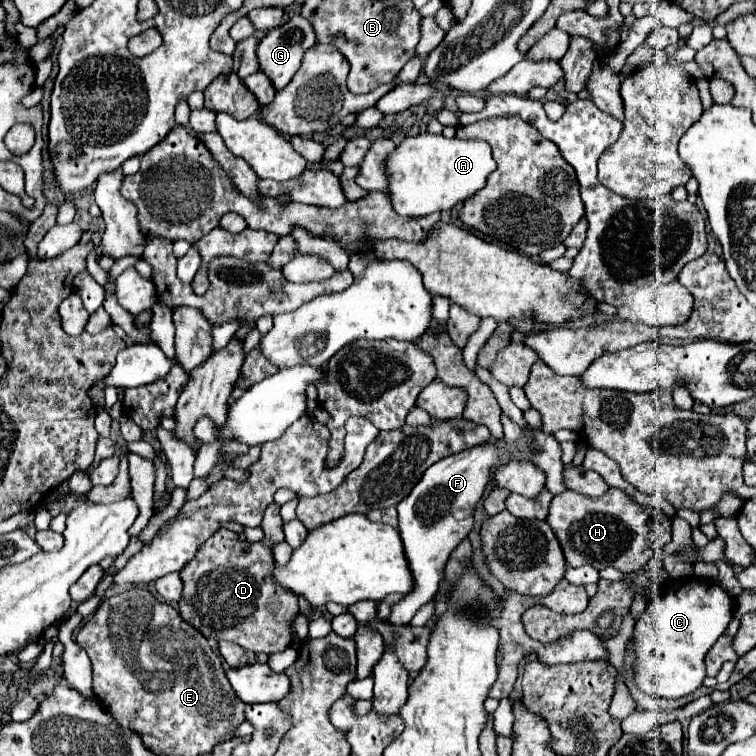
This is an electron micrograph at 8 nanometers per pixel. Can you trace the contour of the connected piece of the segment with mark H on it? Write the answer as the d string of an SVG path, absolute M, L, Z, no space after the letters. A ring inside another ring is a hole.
M618 488L608 490L602 498L582 496L572 490L570 494L560 494L554 498L546 522L556 534L568 566L590 564L596 566L596 570L612 566L626 574L638 572L648 564L656 550L662 554L664 546L672 540L670 516L654 508L636 506L636 502Z

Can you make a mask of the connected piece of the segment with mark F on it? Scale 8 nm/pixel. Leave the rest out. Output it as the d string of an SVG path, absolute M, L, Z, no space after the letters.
M490 440L470 450L452 454L432 464L424 472L422 480L414 486L414 490L398 504L398 518L400 518L398 530L416 584L414 584L414 594L404 596L398 604L392 606L392 614L388 618L390 624L406 626L412 620L412 616L418 612L418 608L422 608L434 598L434 594L438 592L438 582L444 562L448 560L452 550L470 534L474 526L474 508L482 500L484 490L492 480L496 468L506 462L520 462L520 460L512 456L510 446L506 446L504 454L504 448L498 440L496 442Z

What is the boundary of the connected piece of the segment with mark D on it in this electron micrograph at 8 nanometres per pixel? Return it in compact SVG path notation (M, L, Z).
M270 504L264 512L262 530L264 538L260 542L238 542L236 534L232 530L216 530L204 544L200 544L196 556L180 570L180 578L184 582L184 592L178 602L180 616L190 622L202 636L212 638L216 642L228 640L238 646L242 646L248 652L264 652L274 654L282 652L286 646L292 644L290 638L290 618L298 612L298 598L296 594L286 588L282 588L278 582L274 582L272 570L274 570L274 546L278 542L284 542L284 530L282 530L282 516L280 506Z

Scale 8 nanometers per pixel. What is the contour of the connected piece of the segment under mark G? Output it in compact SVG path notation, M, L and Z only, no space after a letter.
M300 14L292 16L286 24L266 32L266 36L260 40L258 44L258 60L260 60L260 72L268 74L270 80L274 82L274 88L280 90L284 88L292 76L298 72L298 68L302 66L302 56L308 48L312 48L316 44L316 32L312 28L312 24L302 18Z

